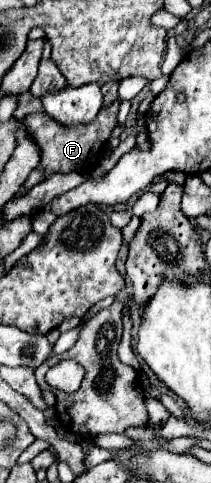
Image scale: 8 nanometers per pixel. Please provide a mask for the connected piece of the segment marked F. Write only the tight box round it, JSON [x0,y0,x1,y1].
[22,100,120,176]

